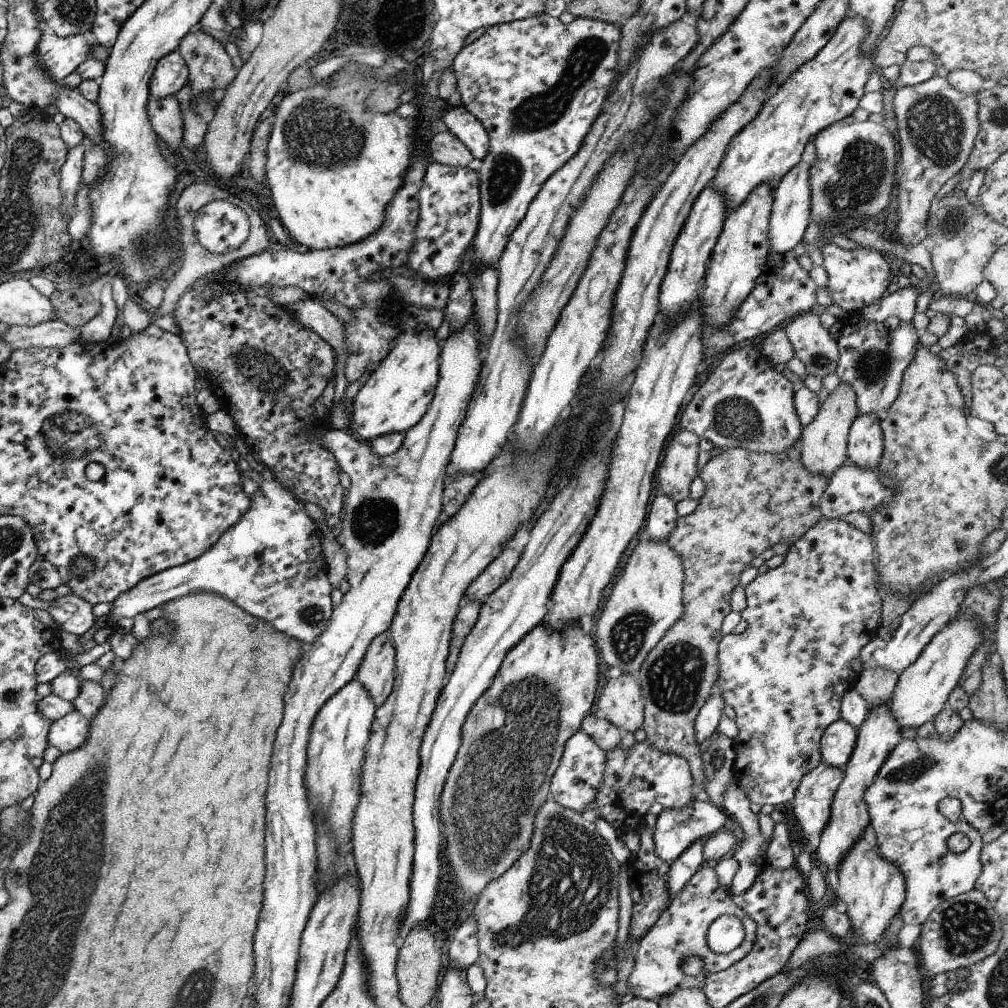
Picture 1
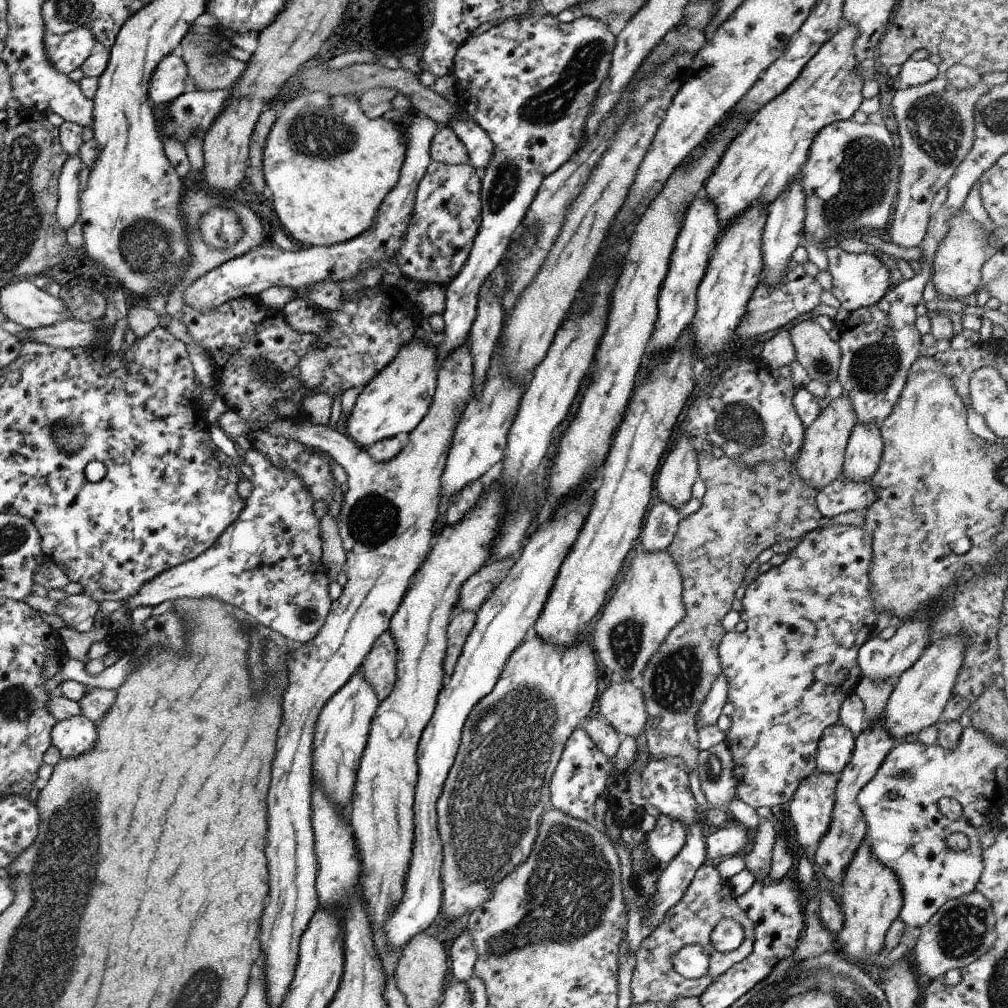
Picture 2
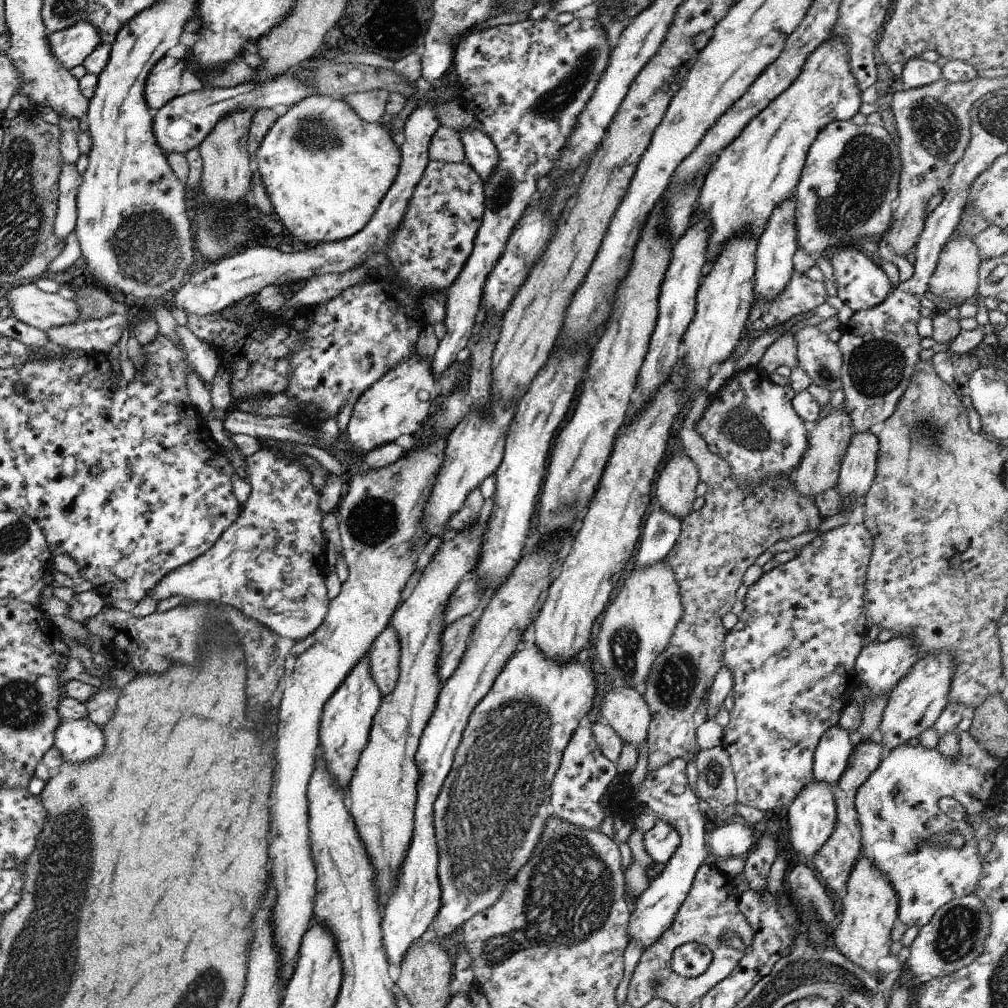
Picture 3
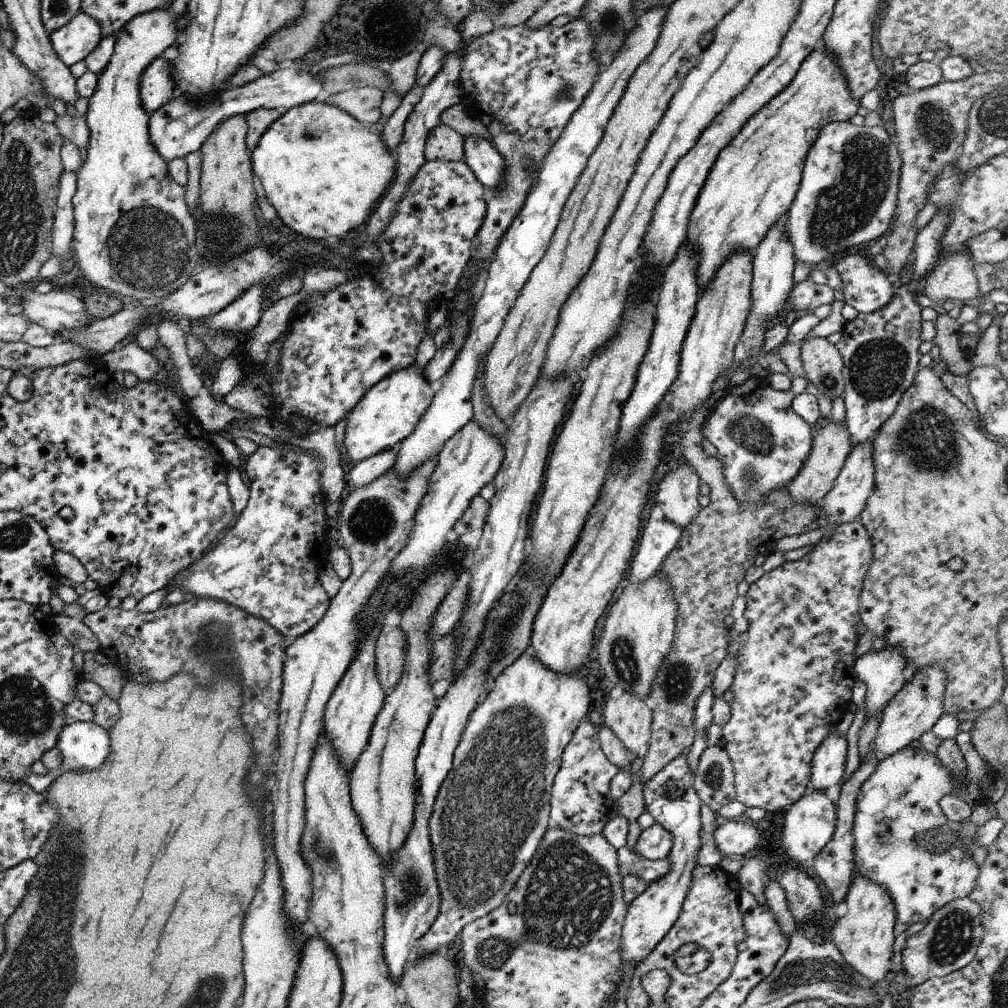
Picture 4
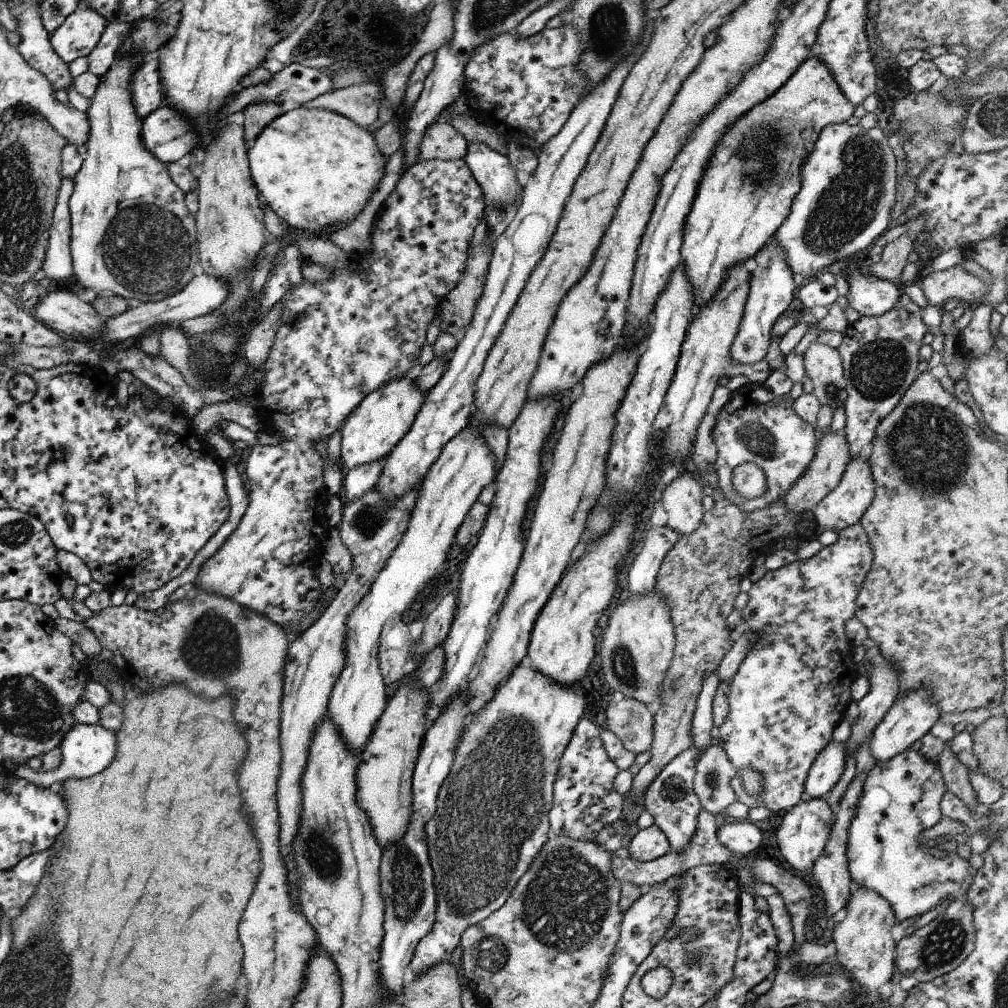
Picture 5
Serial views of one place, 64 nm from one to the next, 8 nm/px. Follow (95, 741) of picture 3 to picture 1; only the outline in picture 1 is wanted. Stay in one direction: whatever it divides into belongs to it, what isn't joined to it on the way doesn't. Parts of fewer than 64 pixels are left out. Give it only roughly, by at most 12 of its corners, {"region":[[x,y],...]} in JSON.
{"region":[[75,709],[50,722],[49,745],[66,753],[86,741],[88,720]]}

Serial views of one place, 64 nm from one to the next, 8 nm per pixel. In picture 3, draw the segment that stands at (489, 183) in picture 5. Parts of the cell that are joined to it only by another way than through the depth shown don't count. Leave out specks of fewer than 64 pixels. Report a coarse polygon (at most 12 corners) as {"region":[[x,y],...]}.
{"region":[[481,130],[459,131],[467,163],[485,182],[498,156]]}

